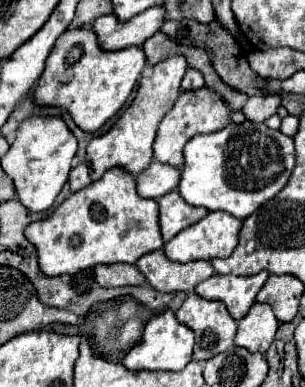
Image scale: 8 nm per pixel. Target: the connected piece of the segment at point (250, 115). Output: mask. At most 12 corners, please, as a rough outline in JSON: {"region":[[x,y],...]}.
{"region":[[278,95],[250,97],[242,113],[266,121],[280,107]]}

